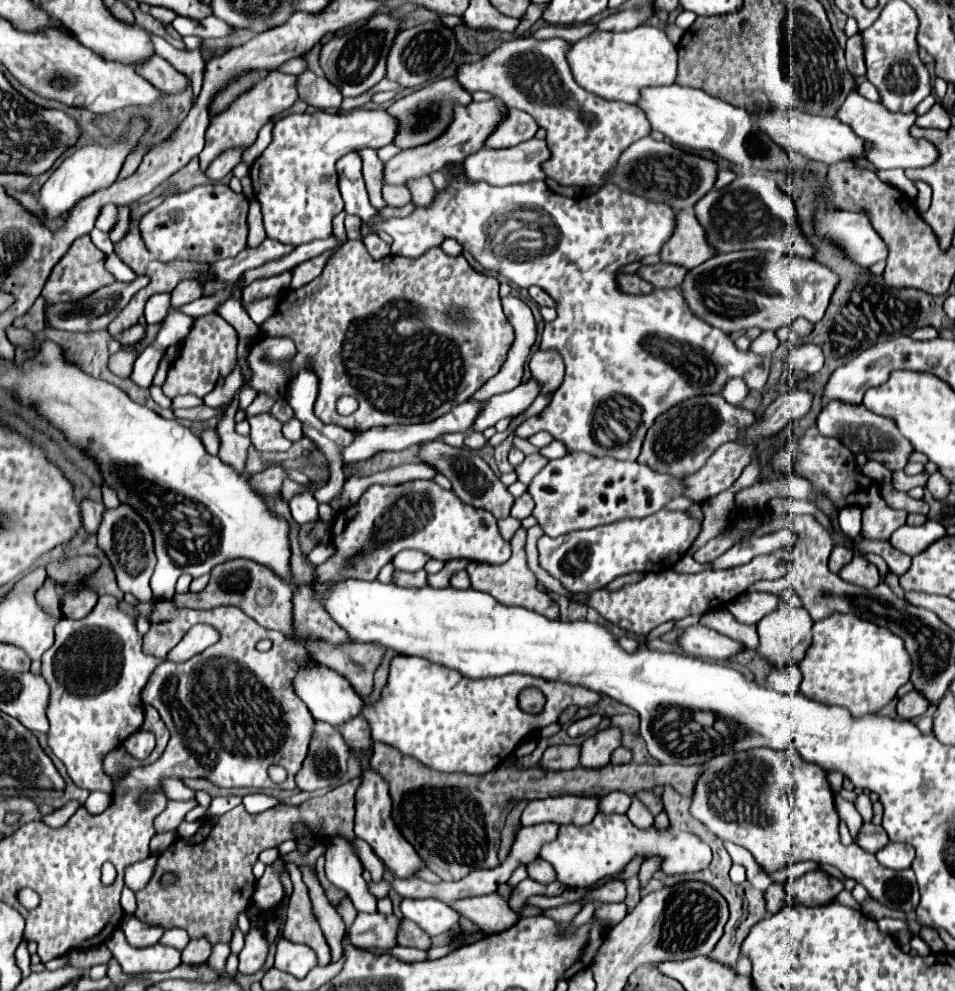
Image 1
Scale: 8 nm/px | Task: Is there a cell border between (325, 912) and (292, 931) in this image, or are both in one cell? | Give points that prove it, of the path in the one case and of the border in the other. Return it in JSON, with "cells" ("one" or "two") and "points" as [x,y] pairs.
{"cells":"two","points":[[301,868],[304,882],[309,888],[313,913],[318,919],[320,928],[330,947],[330,964]]}

